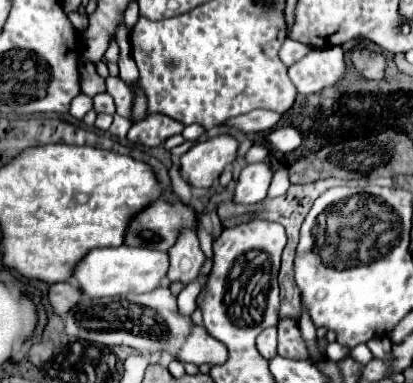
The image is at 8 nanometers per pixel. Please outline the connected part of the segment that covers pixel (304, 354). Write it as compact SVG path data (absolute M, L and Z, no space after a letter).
M279 320L279 354L283 358L309 360L309 352L301 338L299 326L293 320Z

